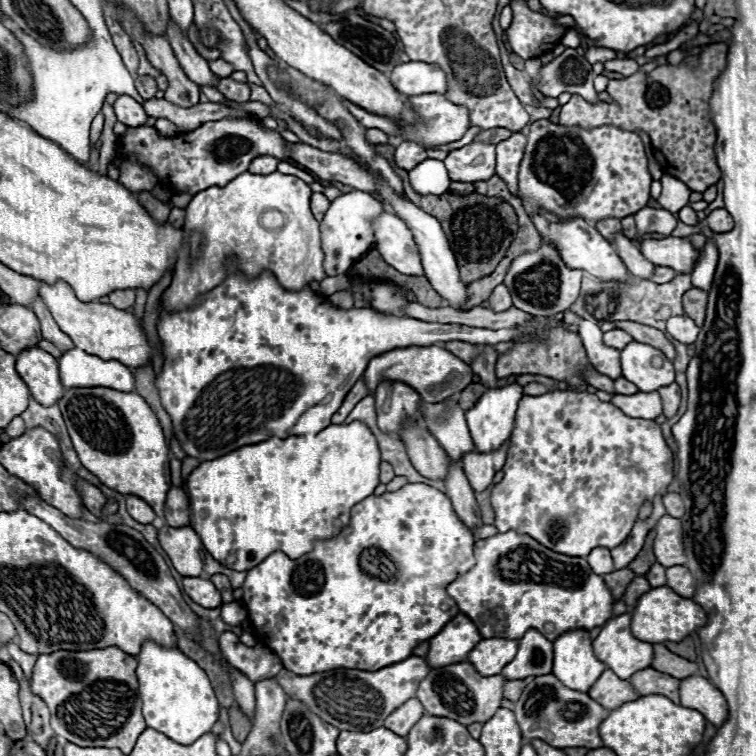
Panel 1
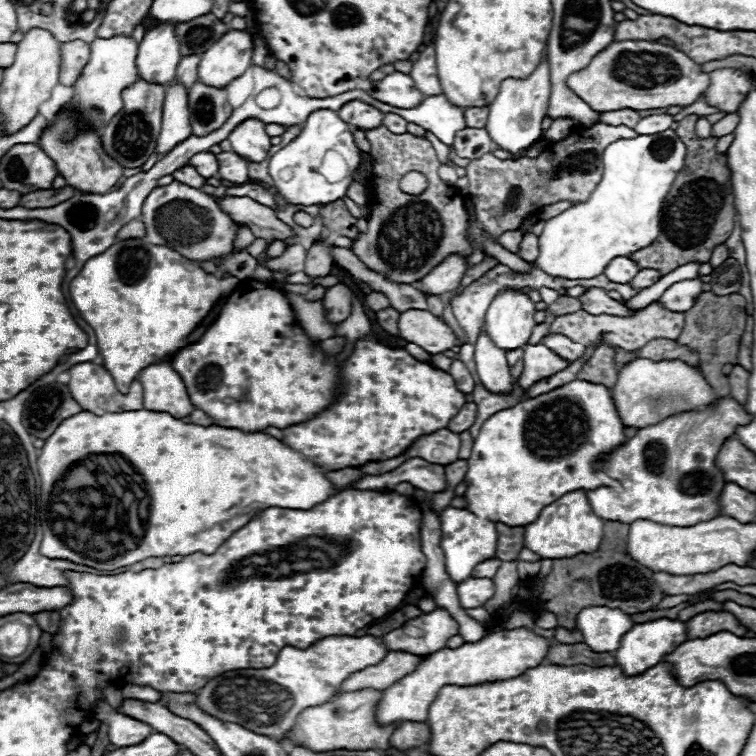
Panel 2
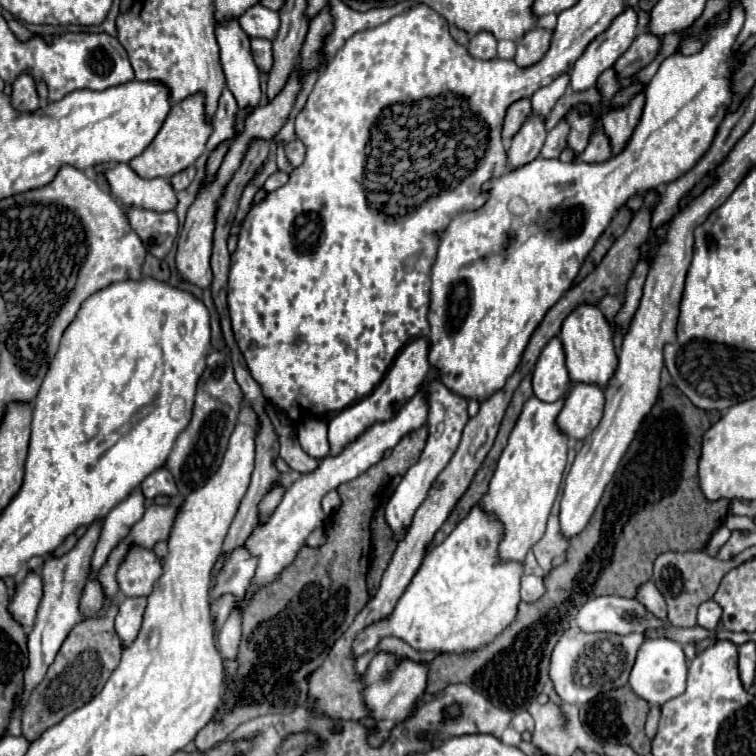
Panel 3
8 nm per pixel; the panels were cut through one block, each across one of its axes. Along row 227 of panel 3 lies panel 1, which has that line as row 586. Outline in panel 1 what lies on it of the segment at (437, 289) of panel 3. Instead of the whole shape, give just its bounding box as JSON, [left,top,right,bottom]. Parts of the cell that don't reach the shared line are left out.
[446,532,614,640]

